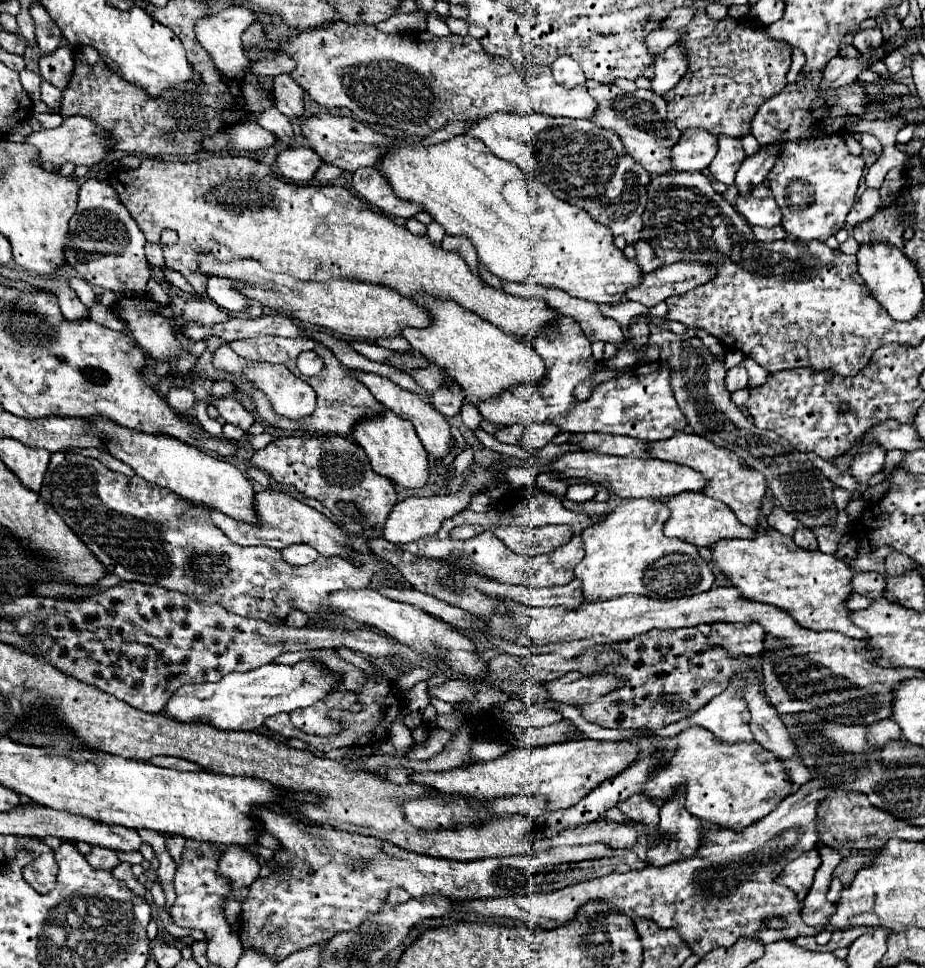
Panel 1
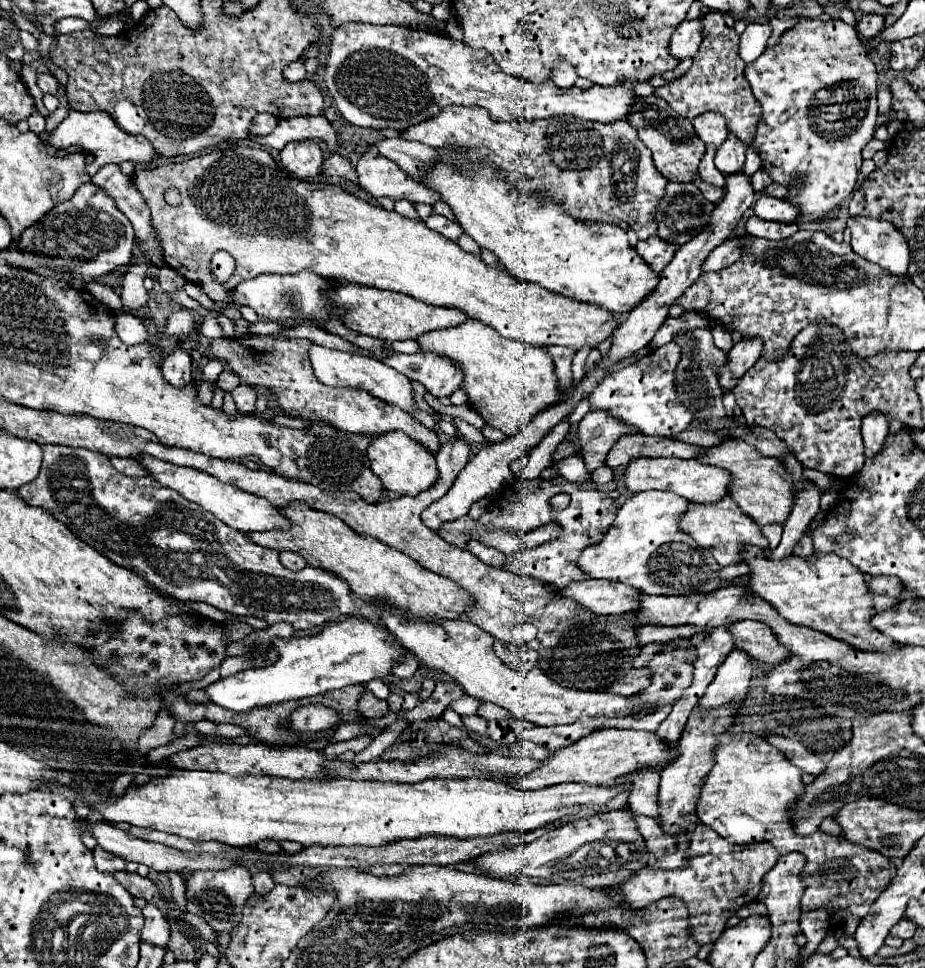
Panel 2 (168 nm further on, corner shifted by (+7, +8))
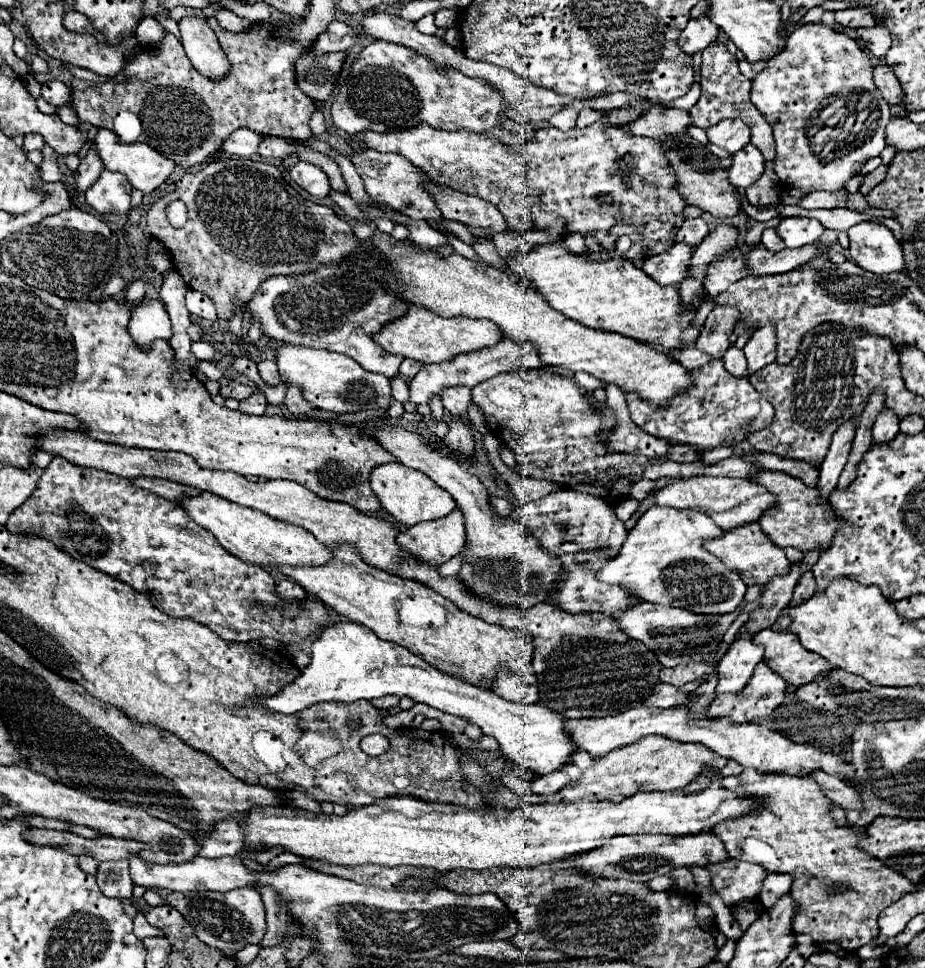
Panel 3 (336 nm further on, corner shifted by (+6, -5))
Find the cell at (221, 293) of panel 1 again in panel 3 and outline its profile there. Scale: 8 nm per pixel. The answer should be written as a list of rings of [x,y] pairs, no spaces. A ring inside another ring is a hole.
[[[361,262],[353,266],[323,266],[319,272],[313,272],[313,276],[267,278],[255,292],[253,300],[247,304],[247,310],[251,318],[261,324],[261,332],[267,338],[295,346],[339,352],[353,358],[365,370],[385,374],[387,378],[393,378],[399,372],[403,358],[379,348],[371,340],[371,334],[379,332],[379,328],[389,320],[395,320],[407,312],[407,302],[383,290],[375,280],[371,280]]]

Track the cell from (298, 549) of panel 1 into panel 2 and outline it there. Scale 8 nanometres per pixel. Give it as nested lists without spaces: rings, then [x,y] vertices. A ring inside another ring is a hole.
[[[282,551],[280,553],[280,563],[290,571],[302,571],[302,567],[306,567],[304,559],[298,553],[292,553],[292,551]]]

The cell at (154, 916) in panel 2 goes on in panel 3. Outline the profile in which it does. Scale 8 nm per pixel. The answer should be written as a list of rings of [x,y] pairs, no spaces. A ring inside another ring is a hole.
[[[137,914],[137,916],[133,918],[133,922],[135,922],[135,936],[137,936],[139,940],[151,938],[151,936],[155,936],[155,938],[161,938],[161,936],[163,936],[163,932],[161,932],[159,928],[151,926],[151,924],[143,918],[143,914]]]

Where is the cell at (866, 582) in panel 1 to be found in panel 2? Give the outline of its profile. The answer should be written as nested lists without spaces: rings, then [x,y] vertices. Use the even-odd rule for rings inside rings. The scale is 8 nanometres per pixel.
[[[872,577],[868,581],[868,587],[872,593],[888,595],[888,597],[900,597],[904,593],[902,581],[898,577]]]

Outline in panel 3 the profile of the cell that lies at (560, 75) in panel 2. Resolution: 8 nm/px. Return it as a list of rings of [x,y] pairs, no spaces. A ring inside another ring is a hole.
[[[563,108],[563,110],[559,110],[559,114],[555,114],[549,122],[551,122],[553,126],[557,126],[559,130],[569,130],[569,128],[575,126],[575,118],[577,118],[577,114],[575,114],[573,108]]]

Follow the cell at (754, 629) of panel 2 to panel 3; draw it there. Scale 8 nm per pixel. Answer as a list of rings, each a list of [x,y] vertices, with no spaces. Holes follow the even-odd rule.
[[[761,630],[753,636],[753,642],[765,646],[763,662],[787,684],[803,686],[819,674],[827,674],[831,670],[827,660],[815,656],[815,652],[807,652],[799,644],[799,638],[791,632]]]

